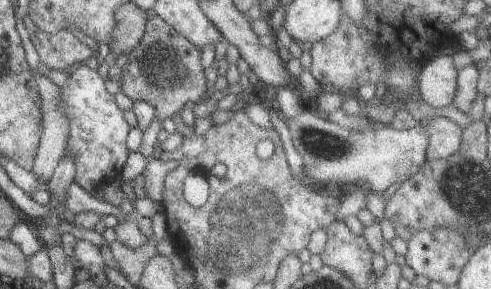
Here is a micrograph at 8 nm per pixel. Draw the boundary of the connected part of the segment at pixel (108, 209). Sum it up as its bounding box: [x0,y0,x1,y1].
[63,182,130,222]

